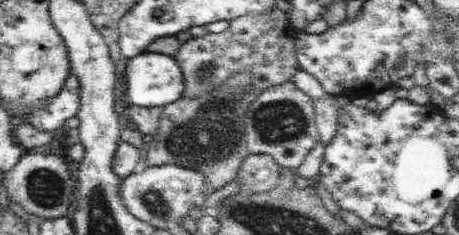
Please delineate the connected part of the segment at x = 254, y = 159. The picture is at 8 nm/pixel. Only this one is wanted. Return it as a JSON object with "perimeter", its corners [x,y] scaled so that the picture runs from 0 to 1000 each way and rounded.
{"perimeter":[[[582,651],[542,655],[519,728],[525,817],[582,817],[606,787],[612,711]]]}

